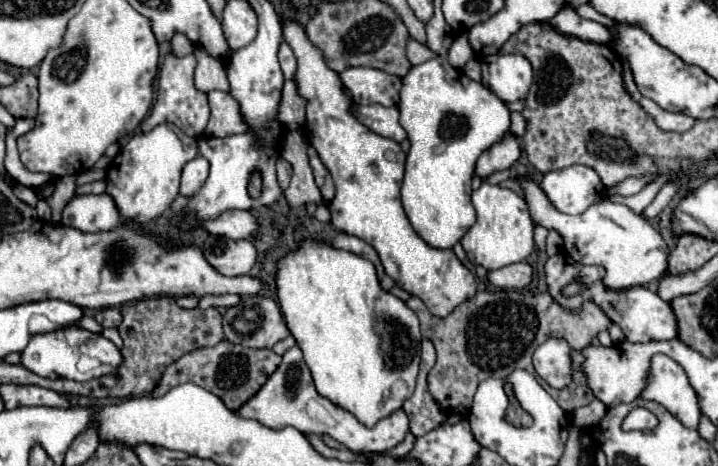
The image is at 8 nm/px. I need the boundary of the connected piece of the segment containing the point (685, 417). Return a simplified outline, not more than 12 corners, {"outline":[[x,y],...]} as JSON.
{"outline":[[652,358],[642,398],[698,430],[700,406],[684,368]]}

